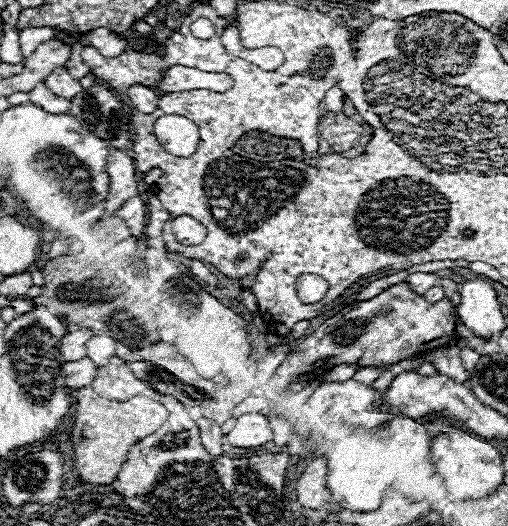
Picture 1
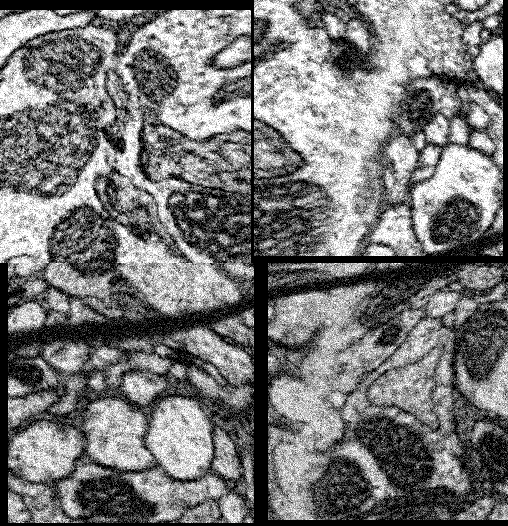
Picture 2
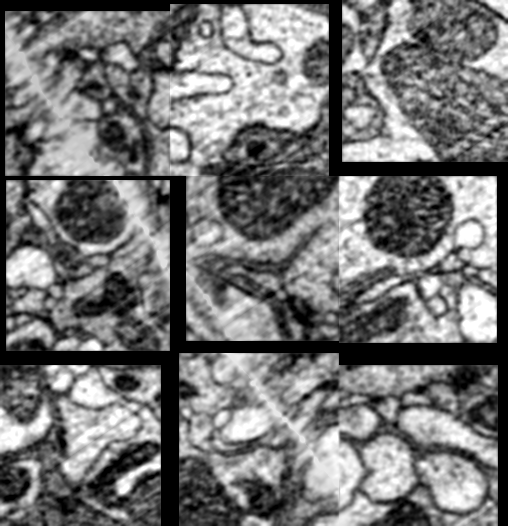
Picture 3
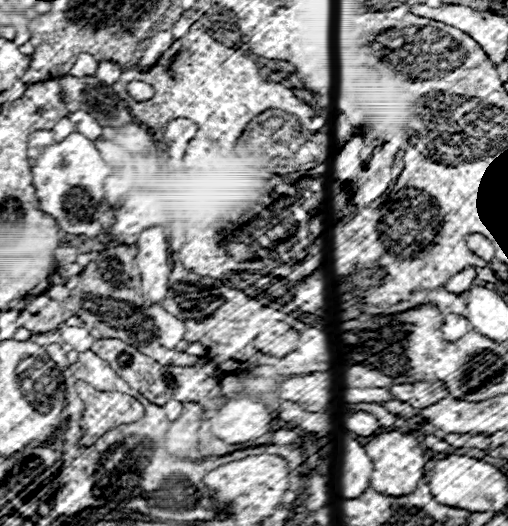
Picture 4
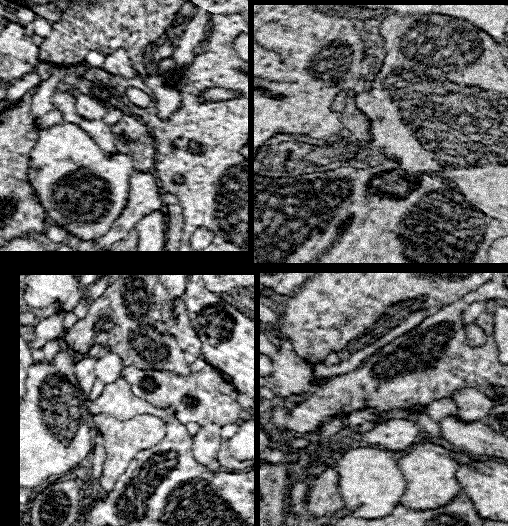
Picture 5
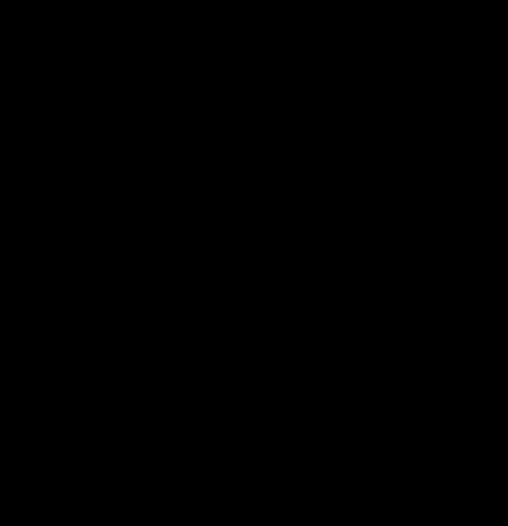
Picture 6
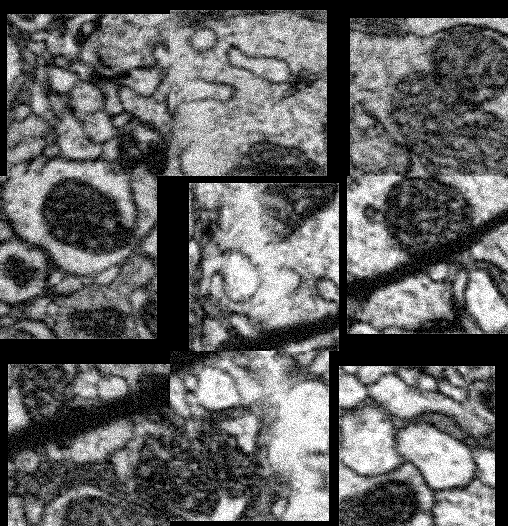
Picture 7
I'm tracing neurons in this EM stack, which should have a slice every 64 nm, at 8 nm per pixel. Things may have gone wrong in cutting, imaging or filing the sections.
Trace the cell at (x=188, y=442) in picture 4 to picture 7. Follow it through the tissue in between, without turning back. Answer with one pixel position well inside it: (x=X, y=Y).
(x=175, y=390)

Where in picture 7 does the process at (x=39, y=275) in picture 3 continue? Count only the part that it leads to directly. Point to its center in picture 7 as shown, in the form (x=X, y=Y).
(x=16, y=272)

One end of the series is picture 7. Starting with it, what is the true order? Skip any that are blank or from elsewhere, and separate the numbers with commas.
7, 1, 3, 5, 2, 4

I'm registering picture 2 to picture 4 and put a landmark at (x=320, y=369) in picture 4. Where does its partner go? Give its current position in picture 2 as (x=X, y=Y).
(x=216, y=331)

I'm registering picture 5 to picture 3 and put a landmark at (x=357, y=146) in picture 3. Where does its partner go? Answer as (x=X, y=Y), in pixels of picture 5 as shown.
(x=376, y=172)

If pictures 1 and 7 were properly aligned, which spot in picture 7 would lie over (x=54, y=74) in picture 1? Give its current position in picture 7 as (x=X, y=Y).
(x=88, y=125)

